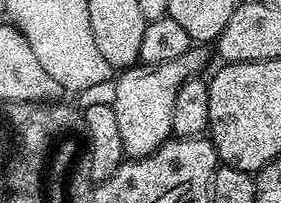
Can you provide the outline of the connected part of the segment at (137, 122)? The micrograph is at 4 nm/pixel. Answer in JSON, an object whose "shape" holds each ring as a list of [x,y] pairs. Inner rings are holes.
{"shape":[[[191,48],[184,56],[168,60],[168,64],[135,64],[117,75],[112,105],[120,127],[120,144],[124,144],[127,159],[146,158],[171,137],[172,107],[176,104],[176,92],[180,92],[183,82],[203,73],[201,70],[206,58],[198,50],[201,49]]]}

